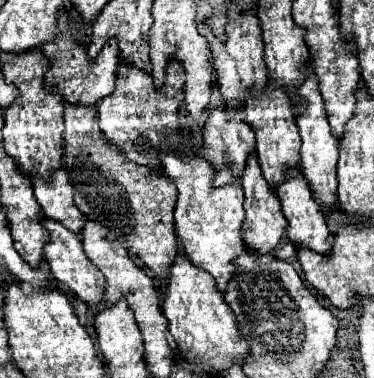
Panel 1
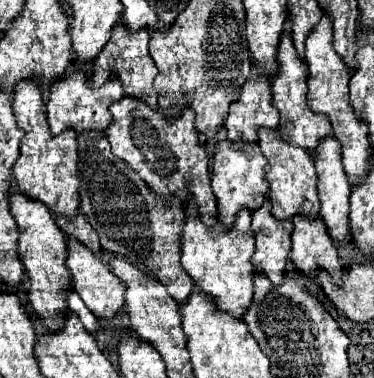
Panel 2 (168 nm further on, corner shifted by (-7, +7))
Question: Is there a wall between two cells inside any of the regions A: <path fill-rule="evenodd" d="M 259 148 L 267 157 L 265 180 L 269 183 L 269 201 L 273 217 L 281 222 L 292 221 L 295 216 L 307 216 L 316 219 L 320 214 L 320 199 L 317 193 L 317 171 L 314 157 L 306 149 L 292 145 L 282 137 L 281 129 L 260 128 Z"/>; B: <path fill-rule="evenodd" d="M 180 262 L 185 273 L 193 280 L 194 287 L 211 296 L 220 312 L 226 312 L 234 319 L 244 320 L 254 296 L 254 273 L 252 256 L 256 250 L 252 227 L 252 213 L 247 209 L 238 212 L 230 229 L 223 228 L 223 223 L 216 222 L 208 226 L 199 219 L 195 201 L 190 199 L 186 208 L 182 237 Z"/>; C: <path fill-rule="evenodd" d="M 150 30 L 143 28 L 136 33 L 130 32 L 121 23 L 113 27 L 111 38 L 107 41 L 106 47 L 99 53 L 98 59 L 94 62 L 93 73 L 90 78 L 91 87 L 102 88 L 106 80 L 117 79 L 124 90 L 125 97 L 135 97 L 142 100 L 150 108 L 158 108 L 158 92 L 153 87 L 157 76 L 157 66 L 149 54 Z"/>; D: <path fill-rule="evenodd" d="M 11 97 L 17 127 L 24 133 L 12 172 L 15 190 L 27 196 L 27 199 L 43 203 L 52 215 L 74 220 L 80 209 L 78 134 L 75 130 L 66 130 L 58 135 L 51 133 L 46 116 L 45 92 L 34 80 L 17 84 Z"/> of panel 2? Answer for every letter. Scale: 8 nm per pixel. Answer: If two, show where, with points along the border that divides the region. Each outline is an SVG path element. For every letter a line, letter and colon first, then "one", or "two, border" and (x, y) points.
A: one
B: one
C: one
D: one

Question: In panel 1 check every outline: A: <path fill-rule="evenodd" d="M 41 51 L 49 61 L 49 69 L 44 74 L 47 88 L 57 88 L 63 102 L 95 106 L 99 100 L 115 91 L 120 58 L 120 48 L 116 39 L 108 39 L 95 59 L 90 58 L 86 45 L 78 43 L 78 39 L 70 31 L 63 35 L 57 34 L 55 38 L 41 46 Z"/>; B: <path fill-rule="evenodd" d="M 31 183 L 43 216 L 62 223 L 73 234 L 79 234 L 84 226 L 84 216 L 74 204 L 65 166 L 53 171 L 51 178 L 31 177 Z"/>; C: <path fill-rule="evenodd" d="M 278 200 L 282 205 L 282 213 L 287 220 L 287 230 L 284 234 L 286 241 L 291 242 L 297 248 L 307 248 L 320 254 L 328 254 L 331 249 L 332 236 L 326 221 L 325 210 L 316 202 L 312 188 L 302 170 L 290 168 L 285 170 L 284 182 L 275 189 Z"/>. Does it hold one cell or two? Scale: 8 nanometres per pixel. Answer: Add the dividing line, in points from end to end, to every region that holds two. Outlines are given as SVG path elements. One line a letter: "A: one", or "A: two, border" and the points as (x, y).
A: one
B: one
C: one

